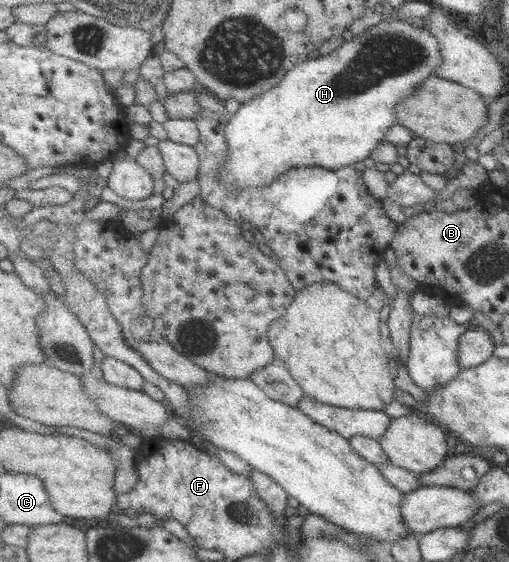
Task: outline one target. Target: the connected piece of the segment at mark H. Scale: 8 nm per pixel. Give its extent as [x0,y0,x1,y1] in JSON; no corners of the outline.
[219,19,442,190]

